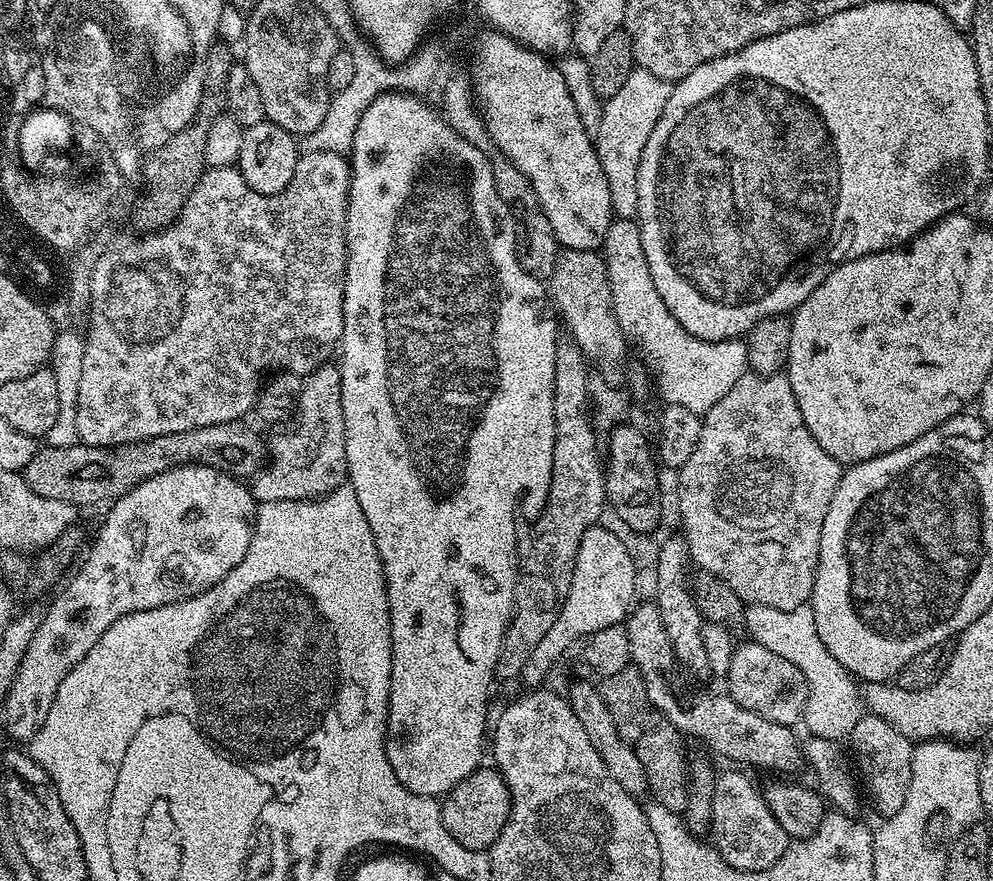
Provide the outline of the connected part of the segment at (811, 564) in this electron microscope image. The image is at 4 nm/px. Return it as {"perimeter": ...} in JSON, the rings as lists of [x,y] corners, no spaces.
{"perimeter":[[[752,371],[745,372],[742,378],[738,378],[738,382],[734,382],[734,386],[730,386],[730,394],[725,394],[719,402],[714,402],[714,406],[710,406],[708,412],[703,413],[702,434],[698,437],[698,446],[695,448],[694,454],[690,454],[690,458],[686,458],[684,465],[678,469],[680,481],[676,484],[676,500],[680,503],[680,524],[684,527],[684,529],[682,529],[682,535],[684,541],[688,544],[688,555],[691,563],[695,565],[699,571],[709,572],[718,578],[722,578],[722,582],[726,582],[726,586],[730,586],[730,590],[734,590],[734,594],[738,594],[738,598],[742,598],[745,605],[761,604],[762,606],[774,606],[778,610],[794,610],[798,606],[808,604],[812,599],[814,578],[818,570],[818,546],[822,542],[822,521],[826,519],[826,510],[830,510],[830,501],[834,498],[834,490],[838,490],[838,482],[840,481],[841,475],[842,466],[840,463],[834,458],[830,458],[830,454],[826,454],[826,450],[822,450],[822,446],[818,446],[818,442],[814,438],[814,434],[810,434],[806,422],[802,422],[802,410],[798,410],[798,402],[794,398],[794,390],[790,386],[787,375],[757,376]]]}

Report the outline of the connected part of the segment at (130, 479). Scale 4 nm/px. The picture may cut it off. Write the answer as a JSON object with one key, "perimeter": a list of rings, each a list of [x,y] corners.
{"perimeter":[[[244,420],[202,426],[202,430],[162,434],[154,439],[124,444],[121,448],[89,448],[79,442],[71,443],[61,448],[41,447],[34,458],[30,458],[22,475],[36,494],[58,498],[58,502],[70,502],[77,509],[88,508],[91,504],[111,505],[142,480],[178,465],[209,464],[211,468],[225,468],[237,477],[251,478],[264,467],[269,457],[266,440]]]}

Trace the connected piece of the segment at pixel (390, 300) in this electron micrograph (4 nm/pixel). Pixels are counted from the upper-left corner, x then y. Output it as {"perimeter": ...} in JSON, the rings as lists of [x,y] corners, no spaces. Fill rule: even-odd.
{"perimeter":[[[389,90],[389,91],[387,91],[387,92],[385,92],[385,93],[383,93],[383,95],[381,95],[381,97],[380,97],[380,99],[378,99],[378,100],[375,100],[375,101],[374,101],[374,102],[370,102],[370,106],[369,106],[369,107],[368,107],[368,108],[367,108],[367,110],[365,110],[365,112],[364,112],[364,113],[363,113],[363,114],[362,114],[362,122],[358,122],[358,130],[357,130],[357,131],[356,131],[356,133],[355,133],[355,134],[354,134],[354,142],[353,142],[353,143],[352,143],[352,150],[351,150],[351,153],[350,153],[350,167],[351,167],[351,169],[352,169],[352,177],[351,177],[351,178],[350,178],[350,194],[349,194],[349,195],[348,195],[348,217],[347,217],[347,218],[346,218],[346,238],[347,238],[347,239],[348,239],[348,261],[347,261],[347,262],[346,262],[346,274],[345,274],[345,275],[344,275],[344,325],[343,325],[343,326],[342,326],[342,334],[341,334],[341,335],[340,335],[340,343],[339,343],[339,345],[338,345],[338,348],[339,348],[339,351],[341,351],[341,350],[342,350],[342,351],[344,351],[344,353],[342,353],[342,354],[341,354],[341,356],[340,356],[340,360],[339,360],[339,359],[338,359],[338,367],[339,367],[339,370],[340,370],[340,385],[341,385],[341,386],[342,386],[342,418],[343,418],[343,419],[344,419],[344,421],[345,421],[345,422],[346,422],[346,462],[347,462],[347,463],[348,463],[348,479],[347,479],[347,483],[349,483],[349,484],[351,484],[351,486],[352,486],[352,489],[353,489],[353,490],[354,490],[354,494],[358,494],[358,506],[362,506],[362,514],[366,514],[366,522],[370,522],[370,534],[374,534],[374,546],[378,546],[378,554],[379,554],[379,555],[380,555],[380,561],[381,561],[381,562],[382,562],[382,570],[383,570],[383,571],[384,571],[384,585],[386,585],[386,586],[387,586],[387,588],[388,588],[388,609],[389,609],[389,610],[390,610],[390,622],[391,622],[391,623],[392,623],[392,673],[391,673],[391,674],[390,674],[390,698],[389,698],[389,699],[388,699],[388,735],[387,735],[387,737],[386,737],[386,739],[385,739],[385,742],[384,742],[384,745],[385,745],[385,746],[386,746],[386,758],[387,758],[387,759],[388,759],[388,761],[389,761],[389,762],[390,762],[390,766],[391,766],[391,767],[392,767],[392,769],[393,769],[393,770],[394,770],[394,774],[395,774],[395,775],[396,775],[396,777],[397,777],[397,778],[398,778],[398,782],[399,782],[399,783],[400,783],[400,785],[401,785],[401,786],[402,786],[402,787],[403,787],[403,788],[405,788],[405,789],[406,789],[406,790],[410,790],[410,791],[411,791],[411,792],[413,792],[413,793],[414,793],[414,794],[418,794],[418,795],[419,795],[419,796],[431,796],[431,797],[433,797],[433,798],[443,798],[443,797],[445,797],[445,796],[447,796],[447,794],[448,794],[448,792],[449,792],[449,791],[450,791],[450,789],[451,789],[451,788],[453,788],[453,787],[454,787],[454,786],[458,786],[458,782],[462,782],[462,781],[463,781],[463,780],[465,780],[465,779],[466,779],[466,778],[467,778],[467,776],[469,776],[469,774],[470,774],[470,773],[471,773],[471,772],[475,772],[475,771],[476,771],[476,769],[477,769],[477,768],[479,768],[479,767],[481,767],[481,764],[482,764],[482,761],[483,761],[483,760],[480,760],[480,759],[482,759],[482,758],[483,758],[483,756],[486,756],[486,729],[487,729],[487,728],[488,728],[488,727],[489,727],[489,724],[490,724],[490,716],[489,716],[489,720],[488,720],[488,691],[490,691],[490,690],[491,690],[491,688],[492,688],[492,680],[493,680],[493,681],[494,681],[494,673],[495,673],[495,670],[496,670],[496,663],[497,663],[497,662],[498,662],[498,658],[499,658],[499,657],[500,657],[500,651],[501,651],[501,650],[502,650],[502,642],[503,642],[503,641],[504,641],[504,635],[505,635],[505,634],[506,634],[506,630],[507,630],[507,629],[508,629],[508,623],[509,623],[509,622],[510,622],[510,618],[511,618],[511,617],[512,617],[512,607],[513,607],[513,606],[514,606],[514,594],[515,594],[515,593],[516,593],[516,569],[517,569],[517,567],[518,567],[518,561],[517,561],[517,558],[516,558],[516,545],[517,545],[517,543],[518,543],[518,531],[517,531],[517,532],[516,532],[516,507],[518,507],[518,506],[519,506],[519,504],[520,504],[520,495],[522,495],[522,494],[523,494],[523,492],[537,492],[537,494],[538,494],[538,496],[537,496],[537,497],[540,497],[540,498],[543,498],[543,497],[545,497],[545,496],[547,496],[547,495],[548,495],[548,487],[549,487],[549,486],[550,486],[550,474],[551,474],[551,473],[552,473],[552,463],[553,463],[553,462],[554,462],[554,434],[555,434],[555,433],[556,433],[556,423],[555,423],[555,422],[554,422],[554,358],[555,358],[555,357],[556,357],[556,345],[557,345],[557,343],[558,343],[558,337],[556,337],[556,320],[557,320],[557,324],[558,324],[558,316],[557,316],[557,313],[556,313],[556,312],[555,312],[555,311],[554,311],[554,308],[553,308],[553,305],[552,305],[552,304],[551,304],[551,303],[550,303],[550,296],[549,296],[549,293],[548,293],[548,292],[547,292],[547,291],[544,291],[544,290],[542,290],[542,292],[540,292],[540,288],[541,288],[541,285],[540,285],[540,284],[539,284],[539,283],[537,283],[537,281],[536,281],[536,280],[535,280],[535,278],[534,278],[534,277],[532,277],[532,276],[526,276],[526,275],[525,275],[525,274],[524,274],[524,271],[522,271],[522,270],[521,270],[521,268],[519,268],[519,266],[518,266],[518,265],[517,265],[517,262],[516,262],[516,219],[514,219],[514,217],[513,217],[513,216],[512,216],[512,210],[511,210],[511,207],[509,207],[509,205],[507,205],[507,204],[505,204],[505,203],[503,203],[503,202],[502,202],[502,201],[500,201],[500,199],[499,199],[499,198],[498,198],[498,190],[494,190],[494,189],[493,189],[493,188],[492,188],[492,181],[493,181],[493,180],[494,180],[494,174],[490,174],[490,162],[489,162],[489,161],[488,161],[488,160],[487,160],[487,159],[486,159],[486,154],[485,154],[485,153],[484,153],[484,152],[483,152],[483,151],[482,151],[482,150],[478,150],[478,149],[477,149],[477,148],[475,148],[475,147],[474,147],[474,146],[470,146],[470,142],[469,142],[469,141],[468,141],[468,139],[467,139],[467,138],[465,138],[465,137],[464,137],[464,136],[463,136],[463,134],[462,134],[462,135],[461,135],[461,133],[460,133],[460,132],[459,132],[459,131],[456,131],[456,130],[454,130],[454,128],[453,128],[453,125],[451,125],[451,124],[449,124],[449,123],[448,123],[448,121],[447,121],[447,120],[445,120],[445,119],[444,119],[444,117],[443,117],[443,115],[440,115],[440,114],[438,114],[438,112],[437,112],[437,109],[436,109],[436,108],[435,108],[435,107],[433,107],[433,105],[432,105],[432,104],[431,104],[431,103],[429,103],[429,101],[428,101],[428,100],[427,100],[427,99],[424,99],[424,98],[421,98],[421,97],[420,97],[420,96],[419,96],[419,95],[416,95],[416,94],[412,94],[412,97],[408,97],[408,96],[407,96],[407,94],[408,94],[408,95],[409,95],[409,93],[408,93],[408,92],[407,92],[407,91],[404,91],[404,90]]]}

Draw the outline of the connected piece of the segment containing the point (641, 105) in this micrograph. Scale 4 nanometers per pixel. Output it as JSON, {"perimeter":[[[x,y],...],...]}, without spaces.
{"perimeter":[[[634,68],[622,89],[605,101],[604,105],[594,95],[590,116],[585,112],[578,112],[587,136],[594,140],[603,173],[606,174],[607,185],[610,186],[612,213],[617,219],[635,219],[638,208],[637,172],[642,149],[657,125],[662,110],[665,109],[670,92],[669,81],[660,79],[644,69]]]}

